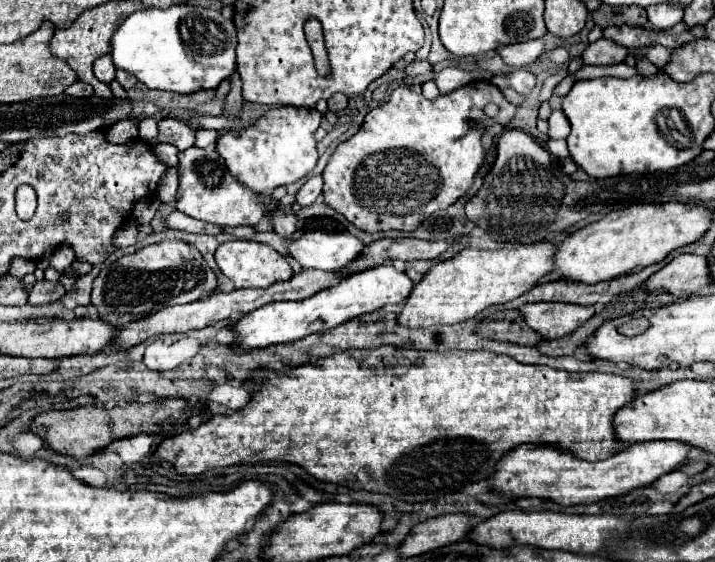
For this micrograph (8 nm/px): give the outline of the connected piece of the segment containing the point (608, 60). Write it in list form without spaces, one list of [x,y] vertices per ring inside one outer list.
[[[599,39],[595,43],[589,43],[581,55],[583,65],[617,65],[623,63],[625,57],[627,49],[621,45],[613,45],[613,41],[609,39]]]

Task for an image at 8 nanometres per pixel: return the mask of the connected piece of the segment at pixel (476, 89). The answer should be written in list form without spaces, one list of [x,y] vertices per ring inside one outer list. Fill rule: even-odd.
[[[473,81],[465,87],[459,87],[447,95],[439,95],[435,101],[429,101],[411,87],[397,87],[389,101],[381,107],[375,107],[367,113],[363,127],[349,141],[341,143],[331,155],[323,171],[323,197],[325,203],[345,215],[355,227],[375,233],[375,231],[415,231],[423,215],[431,215],[437,209],[447,209],[457,199],[461,199],[471,185],[475,175],[485,161],[485,151],[481,145],[481,131],[493,123],[509,123],[515,117],[517,107],[507,103],[501,91],[489,81]],[[487,103],[499,105],[499,115],[489,119],[483,113]]]

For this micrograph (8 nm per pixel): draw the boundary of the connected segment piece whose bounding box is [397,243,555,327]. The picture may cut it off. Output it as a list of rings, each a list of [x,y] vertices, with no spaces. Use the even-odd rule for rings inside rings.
[[[551,243],[521,245],[515,249],[495,249],[483,251],[467,247],[455,257],[431,267],[419,283],[415,283],[411,295],[407,297],[397,323],[405,327],[431,327],[431,325],[455,325],[463,323],[483,309],[507,303],[521,293],[529,291],[541,277],[551,273],[551,257],[555,247]]]

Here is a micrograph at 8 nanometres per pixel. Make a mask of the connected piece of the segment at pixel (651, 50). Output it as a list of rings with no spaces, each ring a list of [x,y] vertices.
[[[661,45],[645,47],[645,49],[643,49],[643,55],[645,55],[651,63],[655,63],[659,71],[663,71],[665,65],[669,63],[669,59],[671,59],[671,51],[669,51],[667,47],[661,47]]]

